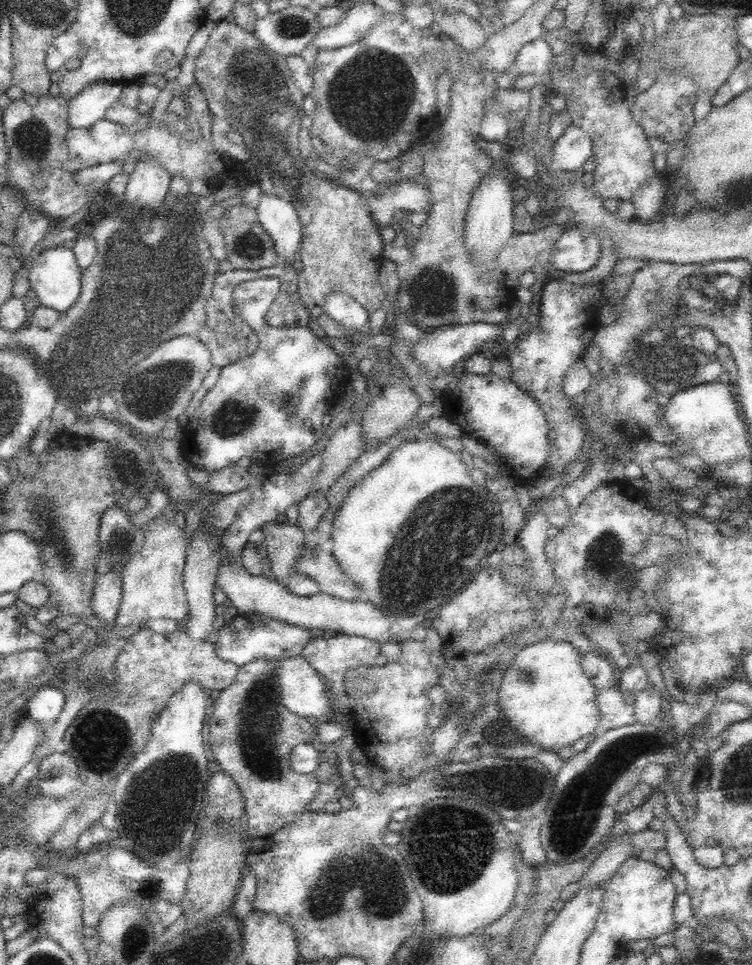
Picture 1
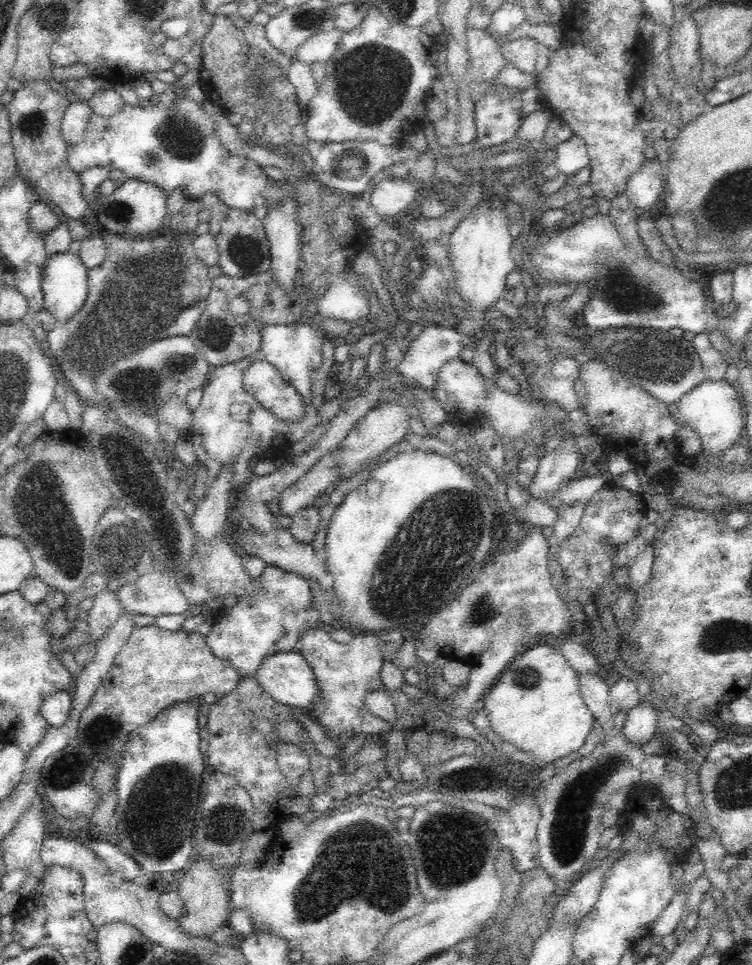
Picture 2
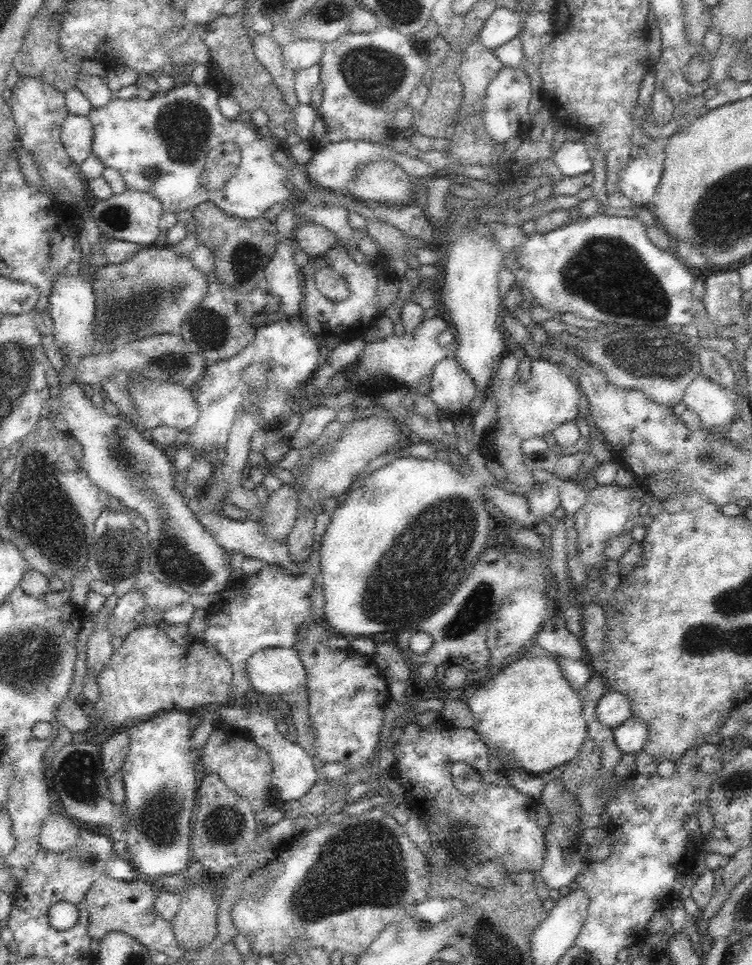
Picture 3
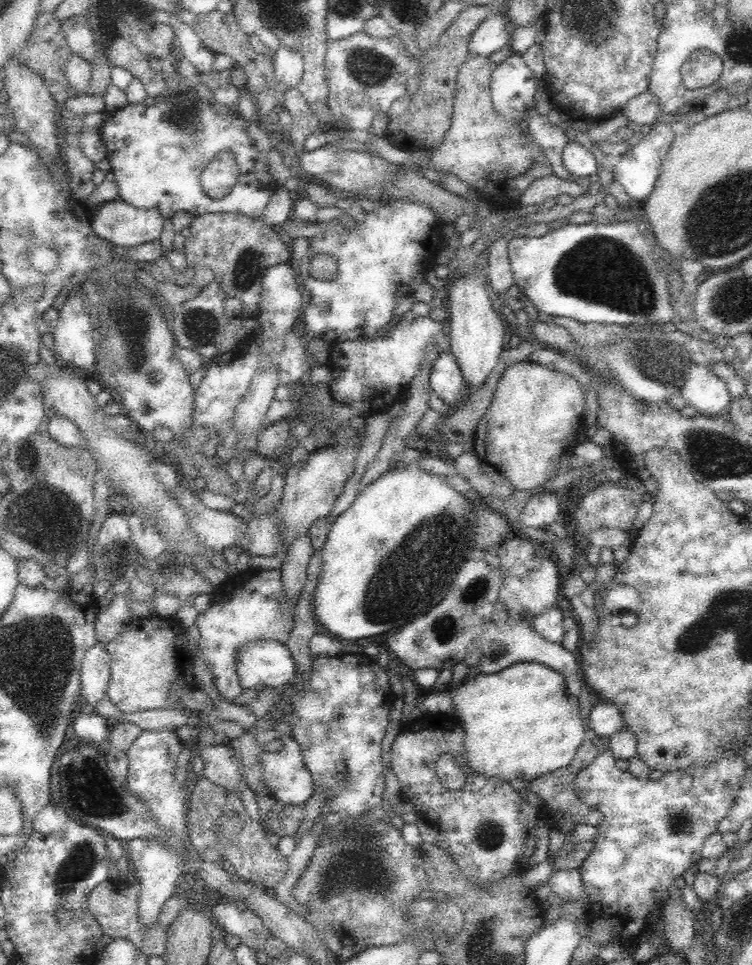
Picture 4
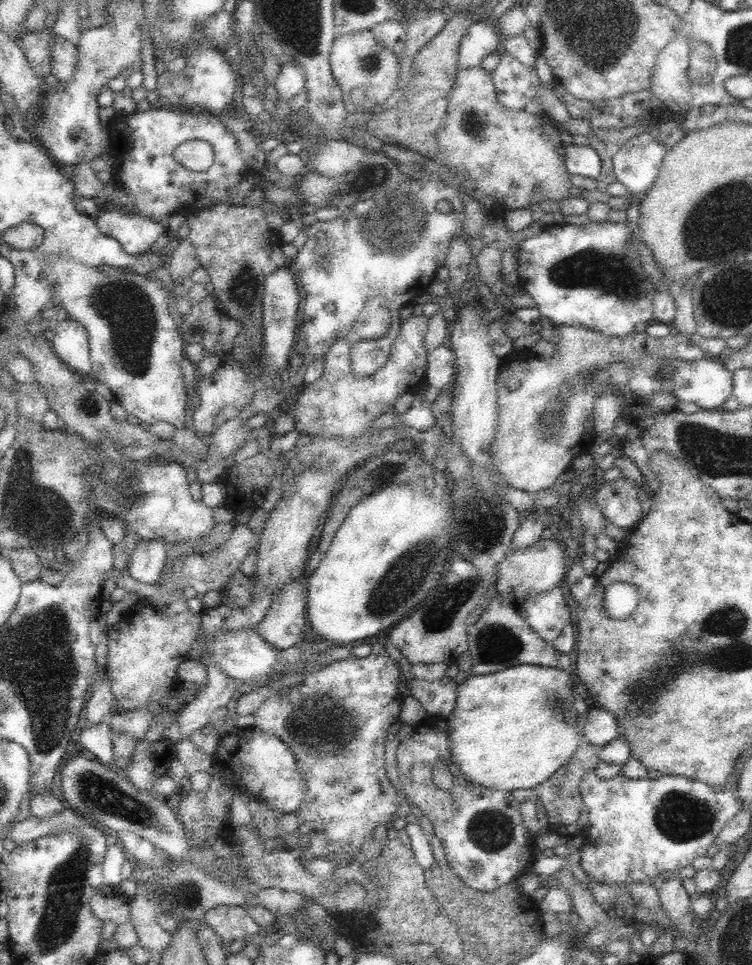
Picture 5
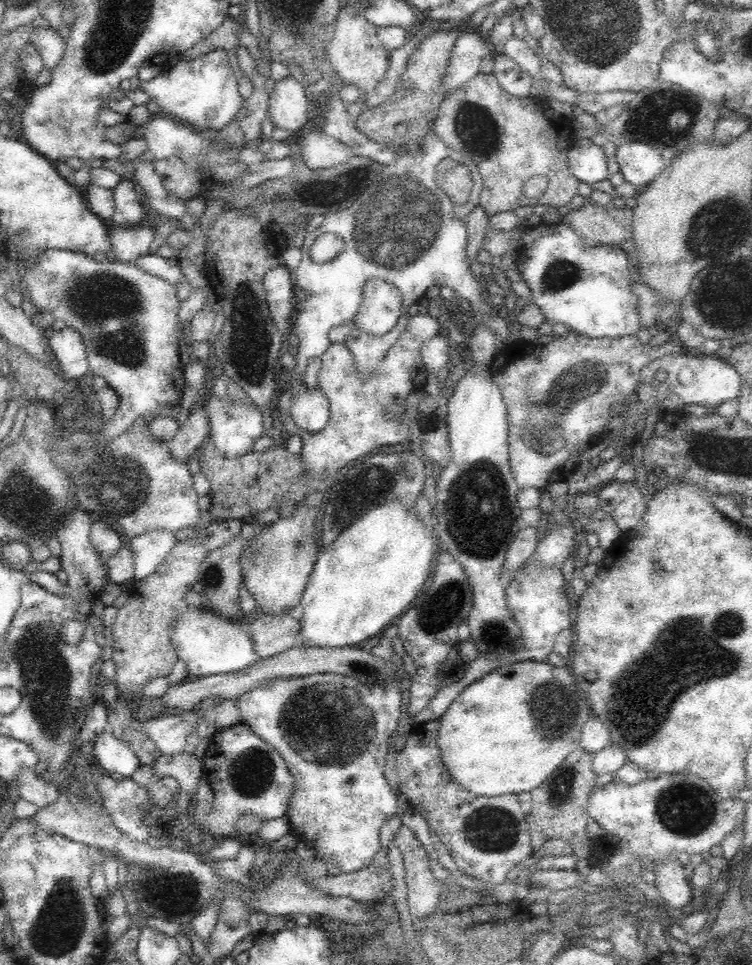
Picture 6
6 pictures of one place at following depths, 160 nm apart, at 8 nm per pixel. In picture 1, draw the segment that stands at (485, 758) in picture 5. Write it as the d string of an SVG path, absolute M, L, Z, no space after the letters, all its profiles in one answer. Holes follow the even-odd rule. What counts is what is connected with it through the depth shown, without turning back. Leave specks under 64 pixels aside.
M558 639L528 645L518 652L502 677L497 697L504 717L517 734L524 736L528 743L537 748L559 750L597 732L600 727L600 711L596 705L596 690L594 683L584 674L579 650L572 643Z

